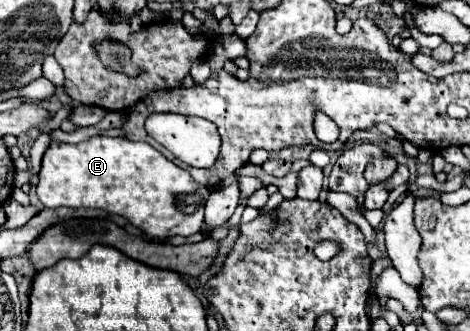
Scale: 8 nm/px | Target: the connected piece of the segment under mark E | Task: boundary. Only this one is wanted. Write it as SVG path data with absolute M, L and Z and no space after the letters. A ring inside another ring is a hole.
M90 137L82 143L60 143L52 141L42 157L42 167L38 173L36 195L44 207L98 207L108 213L126 217L132 225L144 229L152 237L170 237L170 235L194 235L200 231L204 221L204 203L210 195L210 189L198 185L188 171L174 165L152 145L136 143L126 137Z

